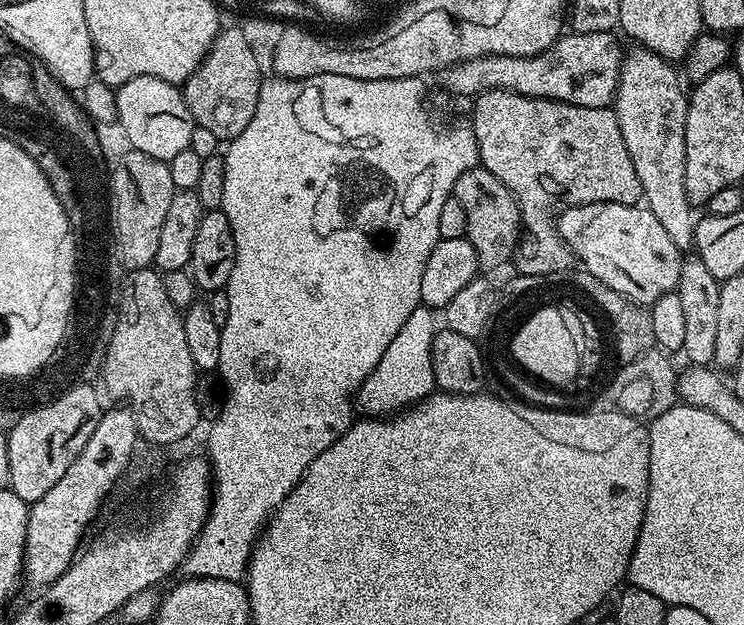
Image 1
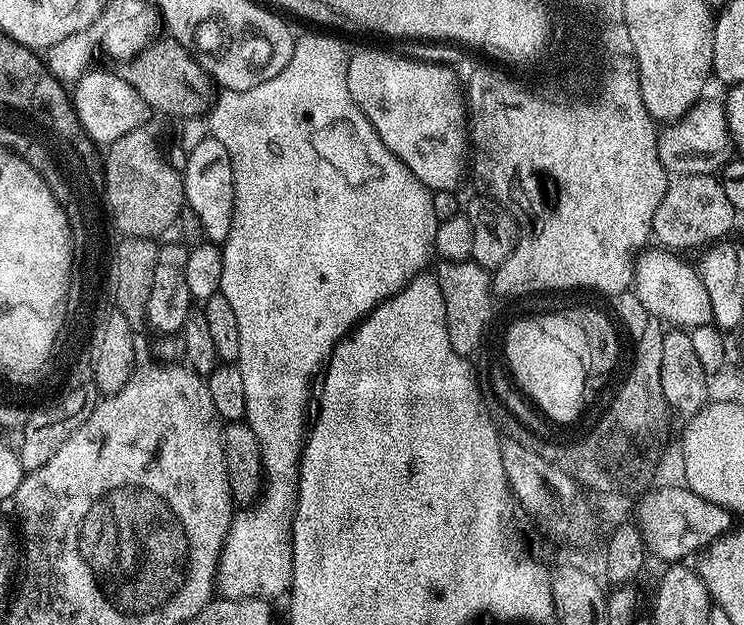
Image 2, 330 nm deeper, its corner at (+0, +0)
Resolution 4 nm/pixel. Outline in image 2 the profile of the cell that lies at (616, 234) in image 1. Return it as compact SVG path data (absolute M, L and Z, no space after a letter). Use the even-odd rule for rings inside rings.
M652 248L637 257L633 276L633 291L646 306L649 316L656 316L665 325L680 330L691 330L712 323L710 298L697 269L678 260L675 253L660 248Z

